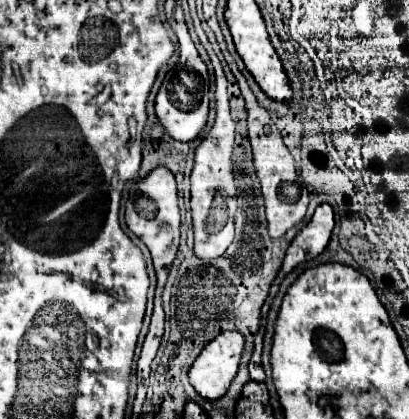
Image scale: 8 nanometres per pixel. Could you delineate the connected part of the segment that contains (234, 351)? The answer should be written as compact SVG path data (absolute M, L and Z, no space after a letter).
M226 331L220 333L214 341L210 341L200 357L190 367L190 383L194 389L210 399L216 401L226 393L226 389L232 385L240 359L244 353L244 335L238 331Z

